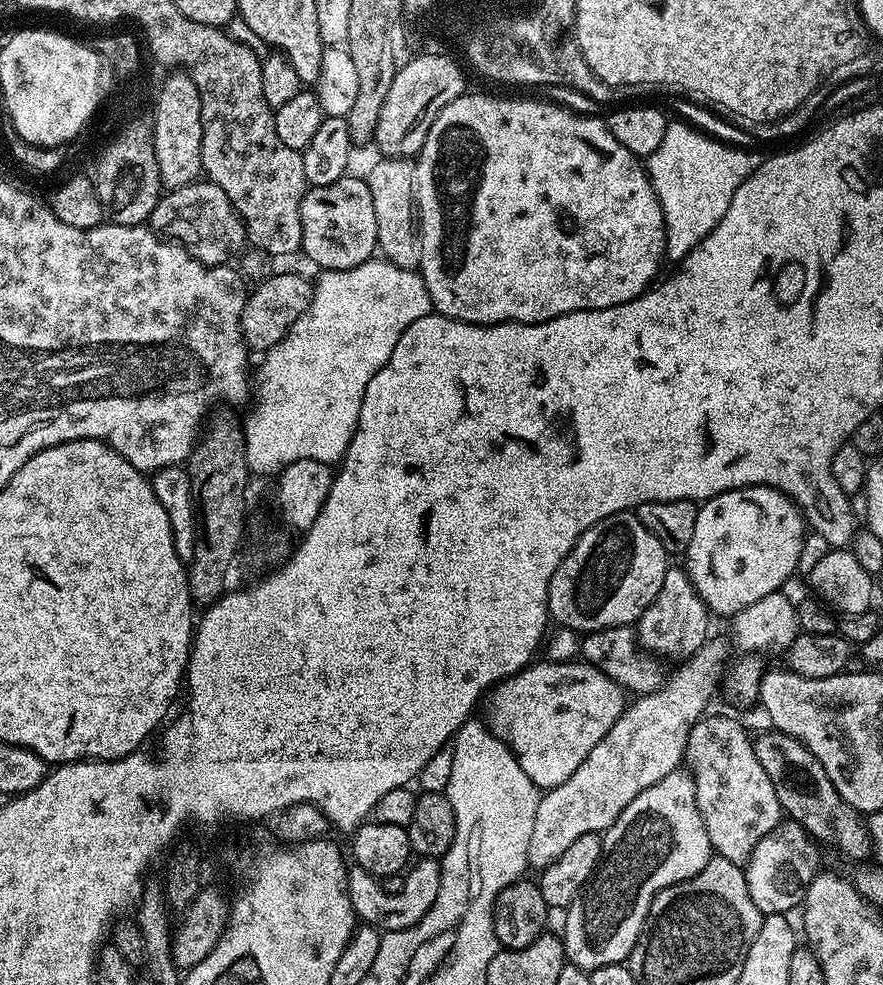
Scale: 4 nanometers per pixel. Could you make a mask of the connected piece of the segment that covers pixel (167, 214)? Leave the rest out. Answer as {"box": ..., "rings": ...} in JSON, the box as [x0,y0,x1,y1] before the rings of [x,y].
{"box":[150,182,245,266],"rings":[[[193,182],[165,191],[154,206],[150,224],[161,237],[189,249],[198,262],[224,266],[240,247],[245,247],[244,221],[228,195],[211,182]]]}

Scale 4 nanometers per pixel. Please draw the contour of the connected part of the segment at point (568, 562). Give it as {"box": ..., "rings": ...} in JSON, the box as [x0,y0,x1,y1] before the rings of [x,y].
{"box":[548,511,670,634],"rings":[[[631,511],[616,512],[602,522],[590,526],[576,539],[576,545],[566,554],[566,558],[554,570],[548,587],[548,615],[559,627],[571,628],[577,634],[597,632],[614,626],[635,625],[640,615],[655,602],[662,590],[662,582],[670,567],[670,554],[642,526]]]}

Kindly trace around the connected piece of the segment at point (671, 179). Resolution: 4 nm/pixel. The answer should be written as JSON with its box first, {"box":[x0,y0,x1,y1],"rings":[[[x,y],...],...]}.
{"box":[646,122,754,261],"rings":[[[669,122],[666,134],[658,150],[646,158],[648,181],[662,206],[664,215],[664,254],[670,261],[683,260],[726,214],[734,190],[742,186],[754,167],[751,160],[740,148],[731,148],[688,124]]]}

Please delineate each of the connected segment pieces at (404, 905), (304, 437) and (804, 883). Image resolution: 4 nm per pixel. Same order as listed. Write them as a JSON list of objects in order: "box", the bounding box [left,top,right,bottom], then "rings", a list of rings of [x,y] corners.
[{"box":[348,858,440,933],"rings":[[[436,858],[417,859],[407,869],[404,880],[405,885],[400,894],[390,894],[383,890],[368,892],[368,883],[370,883],[368,872],[355,866],[349,867],[348,893],[357,917],[365,925],[379,928],[381,933],[406,930],[418,923],[428,913],[430,906],[434,906],[434,898],[438,898],[440,860]]]},{"box":[243,258,433,476],"rings":[[[373,258],[350,270],[321,271],[314,280],[312,301],[307,310],[273,348],[263,353],[260,381],[254,384],[252,413],[243,425],[244,457],[249,473],[268,476],[279,473],[287,464],[317,460],[332,466],[343,460],[358,426],[362,398],[370,378],[386,366],[398,338],[418,318],[433,311],[432,299],[419,271],[394,266],[383,258]]]},{"box":[743,818,818,914],"rings":[[[789,818],[754,846],[743,869],[750,898],[754,898],[754,906],[758,906],[761,914],[788,914],[795,904],[797,907],[803,901],[812,877],[818,872],[816,849],[817,845],[807,830]]]}]

